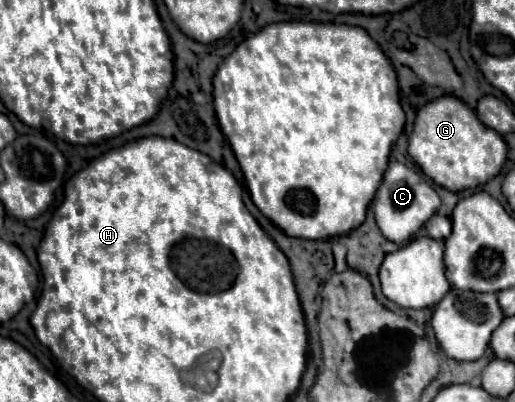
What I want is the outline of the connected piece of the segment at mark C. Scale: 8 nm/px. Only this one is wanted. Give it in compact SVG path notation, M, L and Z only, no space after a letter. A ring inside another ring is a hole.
M392 162L388 166L384 180L372 200L376 224L378 224L380 232L384 234L384 238L388 238L392 242L404 242L406 238L416 234L422 228L422 224L432 214L436 214L438 206L440 206L440 198L438 198L436 190L424 180L424 176L400 162Z

